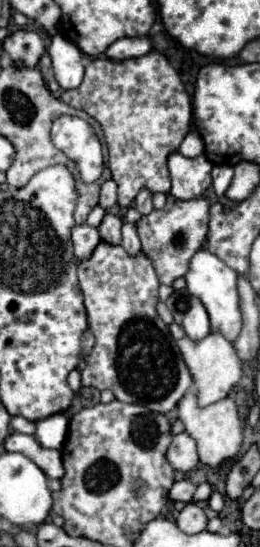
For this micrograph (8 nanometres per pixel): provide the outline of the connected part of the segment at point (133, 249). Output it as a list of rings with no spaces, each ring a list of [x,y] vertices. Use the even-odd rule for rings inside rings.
[[[124,222],[124,226],[122,226],[122,236],[124,236],[124,240],[122,240],[124,250],[126,250],[130,256],[140,256],[142,246],[140,246],[140,238],[138,238],[138,234],[136,234],[136,228],[134,228],[132,224]]]

